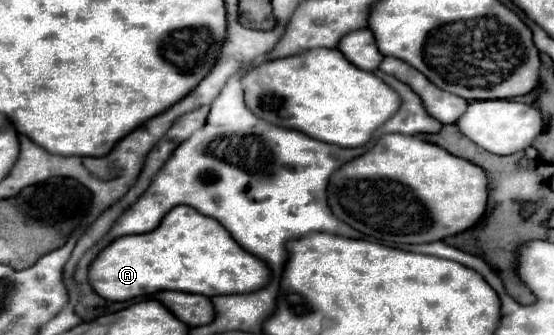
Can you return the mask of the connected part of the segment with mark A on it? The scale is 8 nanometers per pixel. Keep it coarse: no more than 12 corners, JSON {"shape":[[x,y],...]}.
{"shape":[[174,207],[90,265],[110,301],[264,289],[272,273],[218,221]]}

